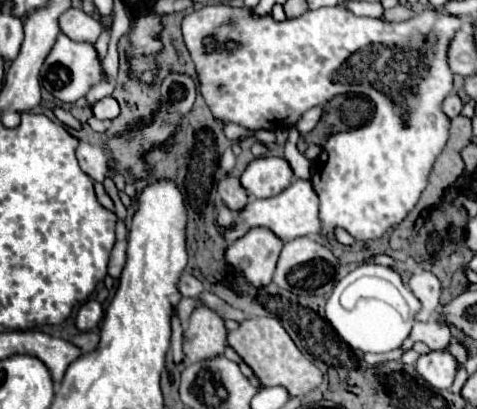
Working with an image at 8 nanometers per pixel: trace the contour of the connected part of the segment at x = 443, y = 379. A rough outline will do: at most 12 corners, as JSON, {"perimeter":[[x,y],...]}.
{"perimeter":[[449,349],[419,355],[417,371],[437,389],[453,385],[459,363]]}

